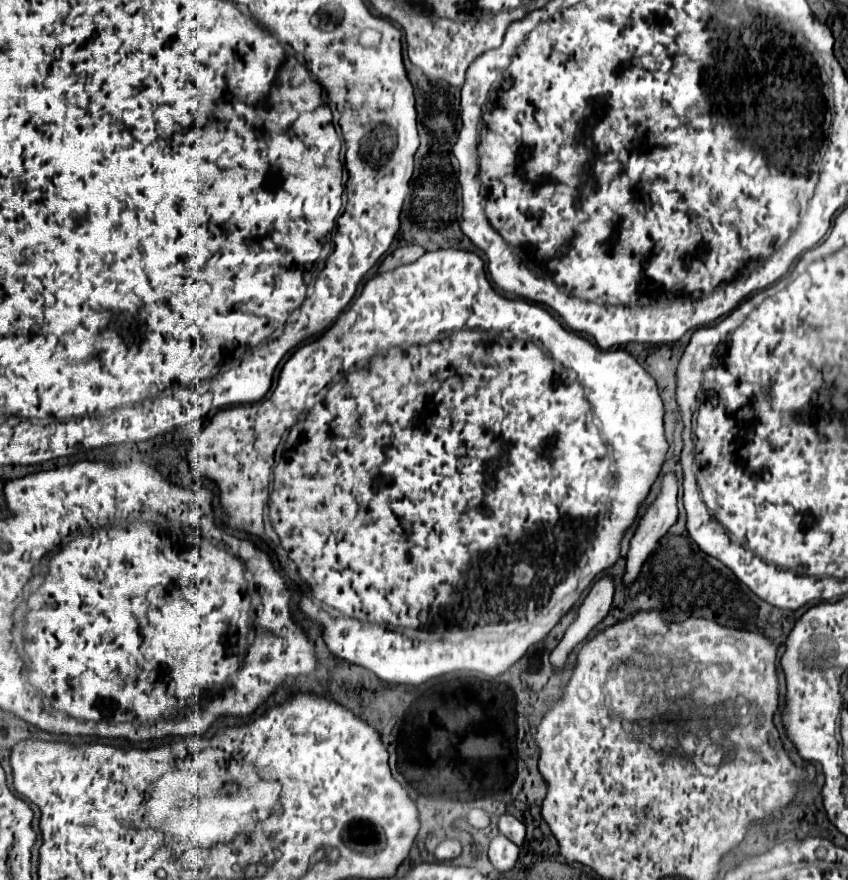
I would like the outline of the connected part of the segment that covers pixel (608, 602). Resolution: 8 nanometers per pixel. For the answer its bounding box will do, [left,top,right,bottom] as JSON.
[550,574,614,666]

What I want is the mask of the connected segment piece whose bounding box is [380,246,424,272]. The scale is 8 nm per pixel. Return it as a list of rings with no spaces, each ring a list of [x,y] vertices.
[[[402,246],[402,248],[396,248],[392,254],[388,254],[384,258],[384,262],[380,264],[380,272],[388,272],[388,270],[394,270],[398,266],[412,264],[422,254],[424,254],[424,248],[420,248],[420,246]]]

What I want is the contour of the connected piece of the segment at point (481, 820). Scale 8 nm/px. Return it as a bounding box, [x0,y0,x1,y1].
[466,808,490,828]

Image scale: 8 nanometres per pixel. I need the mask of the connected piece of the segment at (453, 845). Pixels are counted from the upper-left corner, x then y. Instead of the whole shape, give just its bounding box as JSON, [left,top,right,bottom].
[434,840,462,860]

